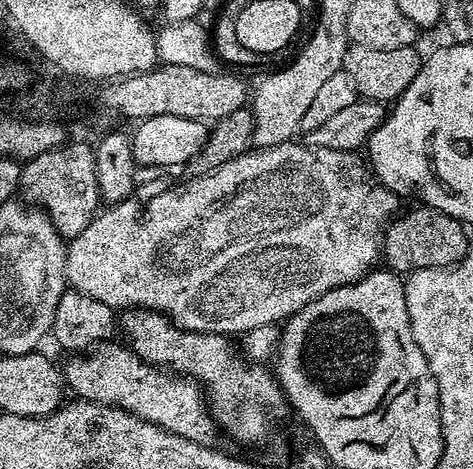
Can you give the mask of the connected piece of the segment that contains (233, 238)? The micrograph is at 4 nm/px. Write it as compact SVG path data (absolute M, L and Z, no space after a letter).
M293 140L277 146L249 149L222 164L211 174L189 181L189 186L181 194L164 190L161 194L154 195L145 206L136 202L137 200L129 200L117 202L111 208L101 209L92 222L86 224L86 228L82 228L80 235L67 243L65 260L67 285L86 296L94 296L94 300L102 300L102 304L117 311L124 309L127 311L129 308L157 310L159 314L165 314L181 330L193 330L199 334L240 336L245 331L262 325L283 323L291 314L306 308L306 304L310 304L318 296L363 278L377 265L381 257L384 231L397 213L398 196L387 187L374 184L374 175L359 153L321 146L313 148L307 144L299 146L298 143L299 141Z

